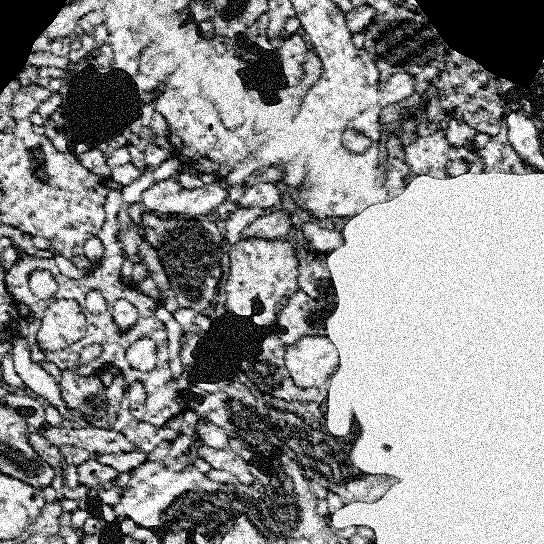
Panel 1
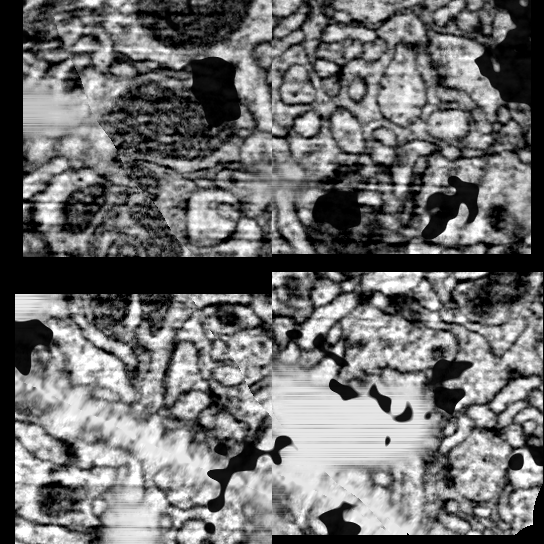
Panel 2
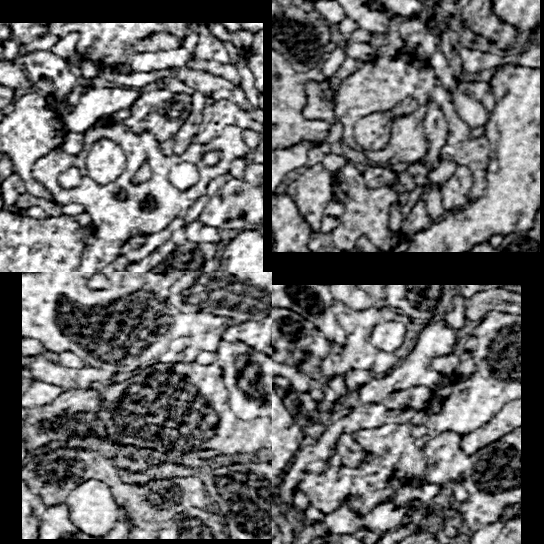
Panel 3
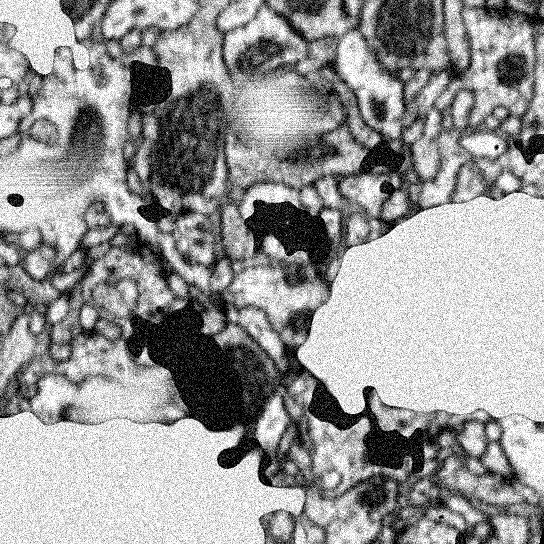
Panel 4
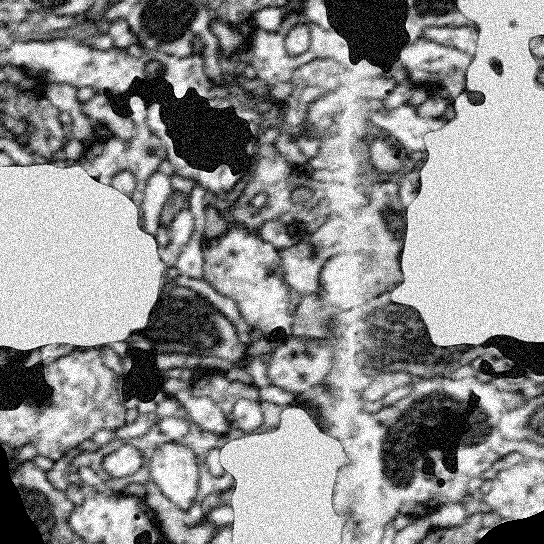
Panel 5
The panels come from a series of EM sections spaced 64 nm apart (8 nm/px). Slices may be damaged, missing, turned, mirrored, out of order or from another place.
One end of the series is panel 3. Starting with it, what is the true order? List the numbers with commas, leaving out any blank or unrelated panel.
3, 1, 5, 2, 4

